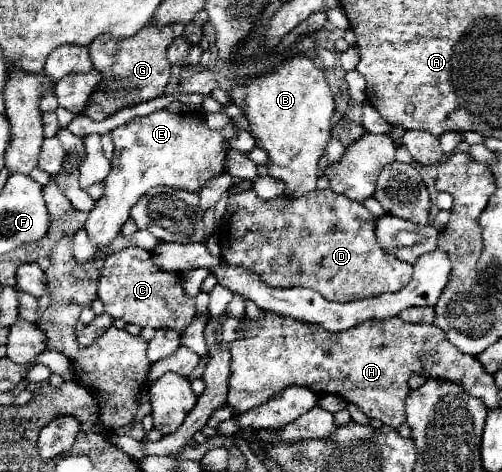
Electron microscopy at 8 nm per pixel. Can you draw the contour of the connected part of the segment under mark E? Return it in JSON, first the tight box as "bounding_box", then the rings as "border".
{"bounding_box":[85,109,237,257],"border":[[[159,109],[145,117],[135,117],[129,123],[113,129],[111,139],[115,145],[115,155],[111,161],[111,173],[105,179],[105,195],[95,203],[95,209],[89,213],[89,219],[85,223],[85,231],[97,247],[97,257],[107,257],[105,251],[109,251],[111,241],[121,233],[121,227],[129,219],[129,209],[153,185],[173,185],[173,187],[183,187],[189,191],[201,191],[205,181],[221,175],[223,161],[229,151],[229,137],[233,137],[235,133],[237,133],[237,129],[233,125],[229,125],[227,129],[221,129],[221,131],[211,131],[211,129],[207,129],[205,119],[201,115],[173,113],[169,109]]]}

